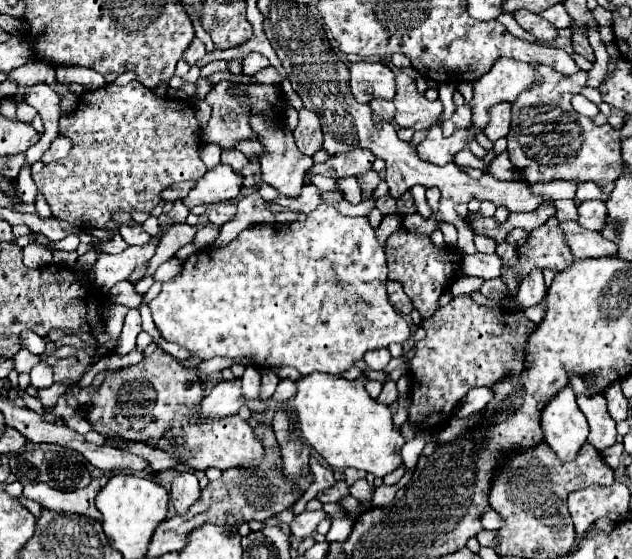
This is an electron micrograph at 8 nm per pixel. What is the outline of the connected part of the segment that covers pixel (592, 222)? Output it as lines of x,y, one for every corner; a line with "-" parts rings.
585,200
577,206
579,212
579,224
587,230
601,230
605,224
605,216
607,216
607,208
603,200

